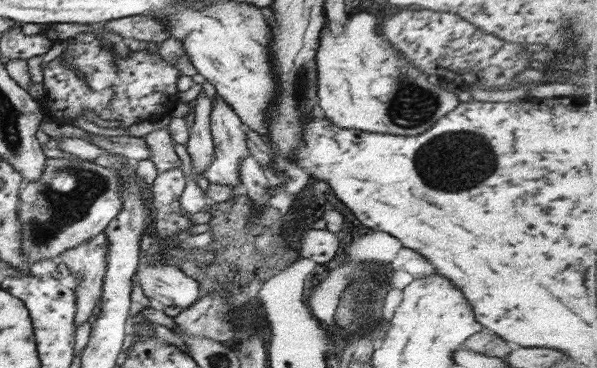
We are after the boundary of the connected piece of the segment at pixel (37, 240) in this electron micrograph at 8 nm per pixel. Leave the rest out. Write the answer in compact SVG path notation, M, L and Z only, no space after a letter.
M46 159L39 179L26 182L17 195L20 252L25 261L31 265L45 258L56 260L65 250L103 232L122 206L117 174L92 161Z

